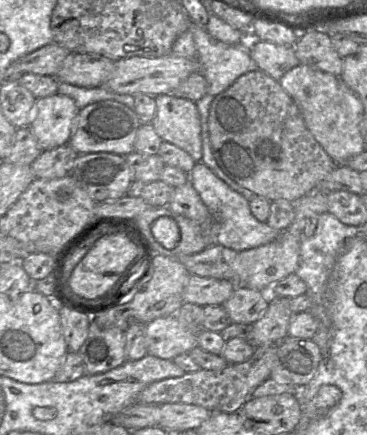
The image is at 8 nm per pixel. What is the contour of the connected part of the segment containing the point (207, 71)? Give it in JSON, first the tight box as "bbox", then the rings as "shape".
{"bbox":[188,20,258,201],"shape":[[[191,20],[191,27],[188,31],[191,31],[194,38],[197,59],[200,63],[200,71],[207,81],[207,92],[206,94],[195,102],[200,115],[201,123],[201,143],[202,143],[202,158],[201,162],[205,164],[219,179],[224,181],[234,191],[240,193],[248,201],[250,201],[254,193],[248,189],[239,186],[237,183],[225,176],[222,169],[217,165],[216,160],[211,152],[210,138],[208,131],[208,116],[210,105],[218,94],[226,90],[238,77],[241,75],[258,70],[256,63],[251,58],[249,51],[242,45],[229,45],[224,42],[218,41],[211,37],[205,27],[200,26]]]}

